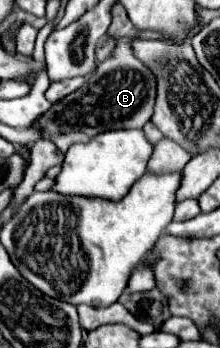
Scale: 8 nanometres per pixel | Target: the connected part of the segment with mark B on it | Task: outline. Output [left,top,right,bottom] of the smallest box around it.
[35,38,157,138]

